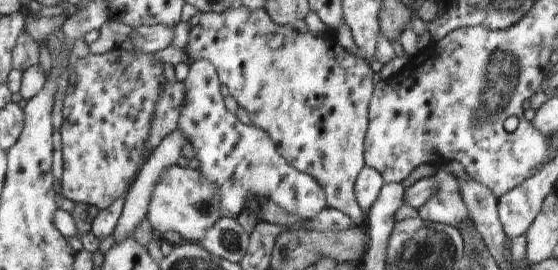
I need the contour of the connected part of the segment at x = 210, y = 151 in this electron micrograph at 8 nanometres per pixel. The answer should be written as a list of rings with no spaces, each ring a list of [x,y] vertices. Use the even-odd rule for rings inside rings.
[[[194,60],[190,63],[190,71],[182,81],[184,99],[182,111],[178,115],[178,129],[196,149],[198,170],[208,181],[216,183],[222,217],[237,219],[236,215],[244,209],[246,197],[250,197],[250,193],[256,195],[258,203],[272,201],[302,219],[317,217],[328,207],[323,186],[312,174],[302,173],[292,166],[279,153],[278,146],[267,130],[259,126],[246,127],[246,124],[238,121],[237,116],[226,111],[216,70],[215,65],[208,60]]]

